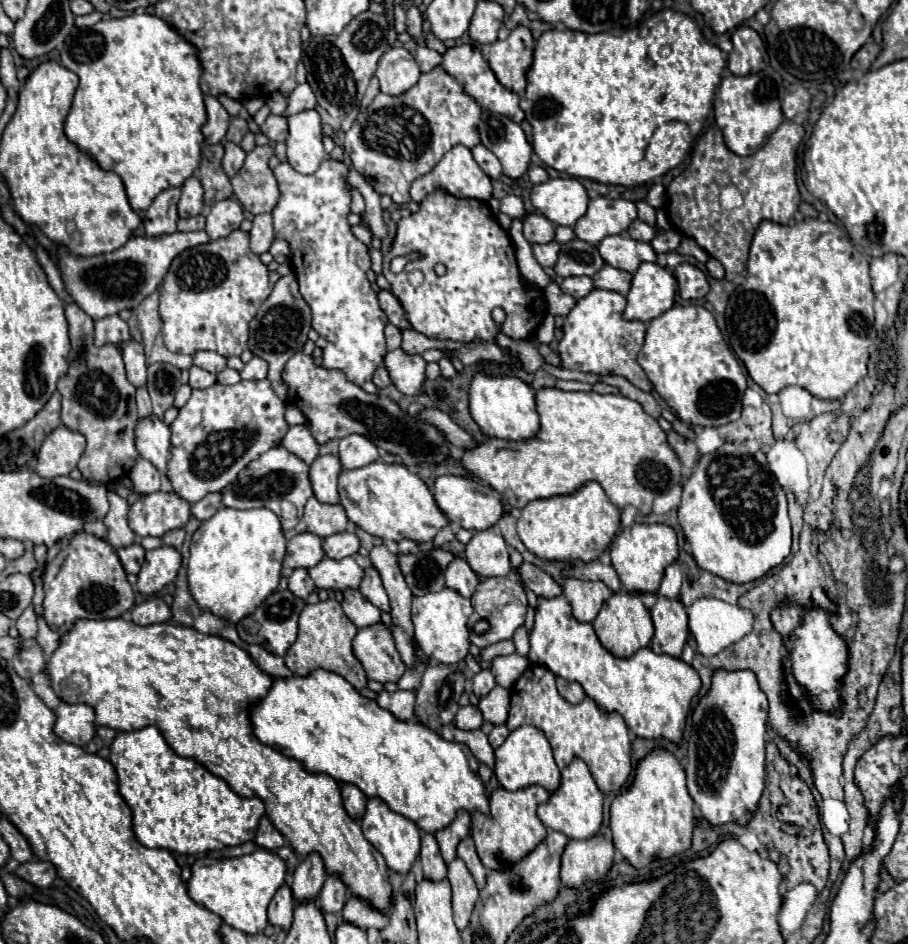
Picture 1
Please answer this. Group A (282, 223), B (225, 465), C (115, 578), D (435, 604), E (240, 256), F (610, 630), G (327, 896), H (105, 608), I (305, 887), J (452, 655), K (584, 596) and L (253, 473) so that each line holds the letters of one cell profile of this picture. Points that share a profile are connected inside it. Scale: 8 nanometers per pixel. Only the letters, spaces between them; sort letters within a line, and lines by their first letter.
A
B
C H
D J
E
F
G
I
K
L

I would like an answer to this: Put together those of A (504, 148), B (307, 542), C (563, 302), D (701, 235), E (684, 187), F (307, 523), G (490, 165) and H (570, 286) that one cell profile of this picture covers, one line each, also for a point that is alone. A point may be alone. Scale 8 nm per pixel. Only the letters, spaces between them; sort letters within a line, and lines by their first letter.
A
B
C
D E
F
G
H

